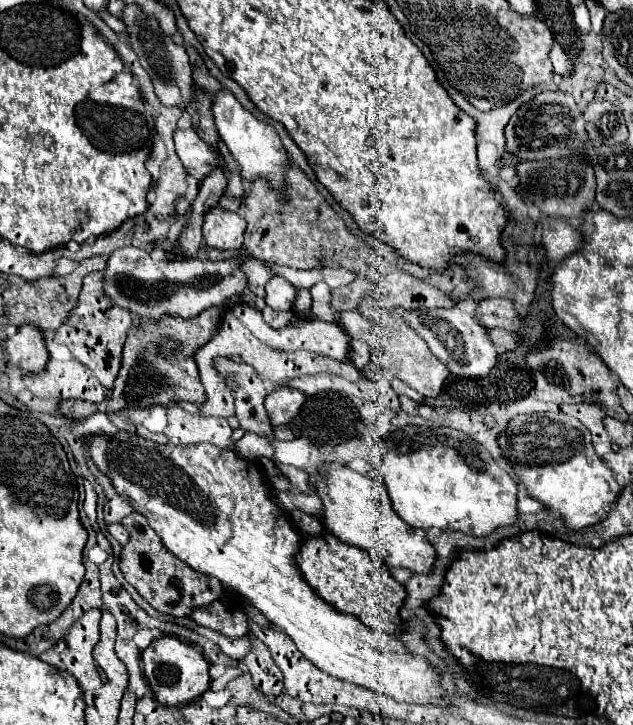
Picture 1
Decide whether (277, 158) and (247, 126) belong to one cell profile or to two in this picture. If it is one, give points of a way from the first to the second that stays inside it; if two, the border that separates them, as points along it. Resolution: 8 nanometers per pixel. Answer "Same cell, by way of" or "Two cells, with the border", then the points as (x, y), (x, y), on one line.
Same cell, by way of (257, 141)

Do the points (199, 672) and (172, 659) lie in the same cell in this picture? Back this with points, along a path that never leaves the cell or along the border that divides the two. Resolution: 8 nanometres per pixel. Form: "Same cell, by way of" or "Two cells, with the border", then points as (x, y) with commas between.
Same cell, by way of (181, 657)

